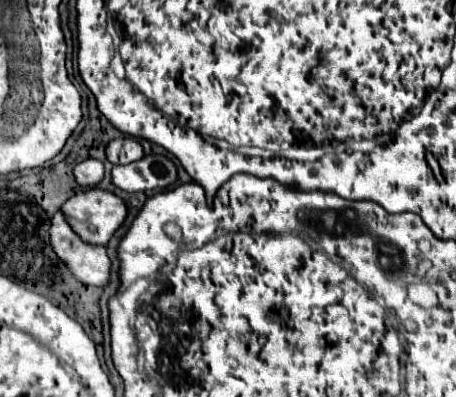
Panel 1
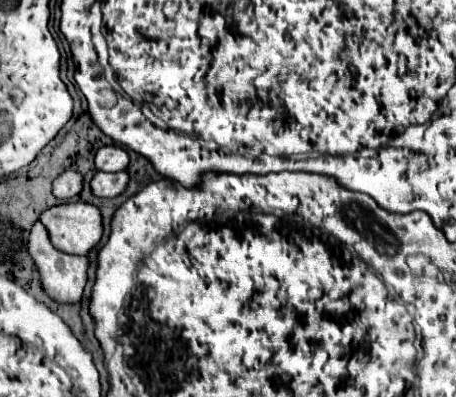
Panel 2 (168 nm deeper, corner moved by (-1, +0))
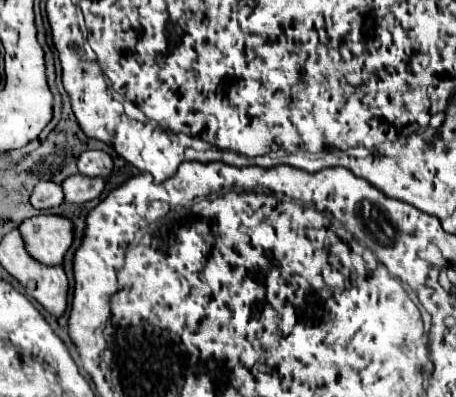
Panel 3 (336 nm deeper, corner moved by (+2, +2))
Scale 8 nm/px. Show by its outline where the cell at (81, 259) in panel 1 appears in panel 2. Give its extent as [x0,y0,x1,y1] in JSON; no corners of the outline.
[27,223,87,303]

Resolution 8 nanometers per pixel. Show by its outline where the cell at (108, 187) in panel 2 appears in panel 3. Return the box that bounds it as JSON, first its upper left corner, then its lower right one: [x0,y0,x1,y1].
[64,175,106,203]

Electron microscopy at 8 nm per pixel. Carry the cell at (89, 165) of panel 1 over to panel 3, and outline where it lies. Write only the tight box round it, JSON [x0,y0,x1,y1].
[30,179,64,209]

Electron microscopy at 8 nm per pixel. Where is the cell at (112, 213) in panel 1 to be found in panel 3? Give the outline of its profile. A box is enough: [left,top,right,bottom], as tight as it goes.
[20,213,74,265]

